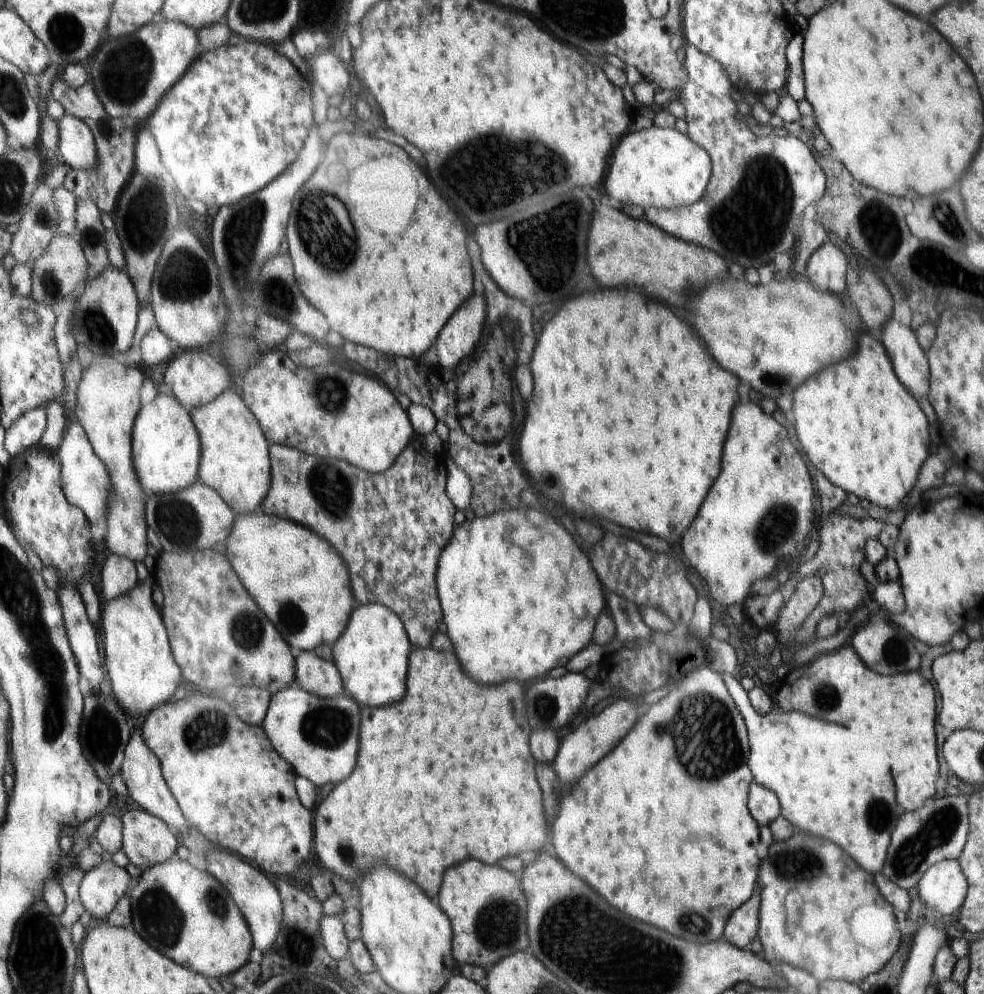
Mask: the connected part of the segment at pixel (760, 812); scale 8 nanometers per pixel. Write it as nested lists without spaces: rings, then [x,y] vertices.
[[[754,780],[749,786],[747,805],[751,815],[760,827],[769,826],[780,815],[780,803],[775,797],[775,794],[771,790],[761,787]]]

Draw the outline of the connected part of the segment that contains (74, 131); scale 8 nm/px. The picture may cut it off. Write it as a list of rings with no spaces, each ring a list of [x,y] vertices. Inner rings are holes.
[[[66,112],[56,124],[59,132],[57,159],[74,170],[93,169],[97,165],[98,154],[89,126],[81,118]]]

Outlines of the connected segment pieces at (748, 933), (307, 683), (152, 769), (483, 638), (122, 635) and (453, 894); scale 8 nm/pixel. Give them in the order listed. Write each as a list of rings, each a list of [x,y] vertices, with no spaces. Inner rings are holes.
[[[757,884],[753,895],[728,917],[722,938],[741,949],[750,949],[750,943],[759,931],[760,888]]]
[[[300,651],[297,658],[297,681],[302,690],[322,698],[344,695],[344,682],[332,661],[318,658],[314,651]]]
[[[132,728],[125,748],[125,757],[121,764],[121,774],[130,796],[144,810],[149,811],[156,818],[161,818],[164,822],[169,823],[170,826],[175,827],[179,832],[184,832],[190,828],[188,820],[182,814],[182,810],[180,810],[180,806],[172,790],[170,790],[170,786],[165,781],[160,759],[154,754],[153,750],[150,750],[149,745],[145,742],[143,731],[140,729]]]
[[[522,506],[518,510],[506,510],[506,518],[504,518],[504,512],[500,512],[500,514],[494,512],[486,518],[468,515],[465,522],[458,526],[458,534],[454,534],[454,542],[450,542],[450,546],[445,547],[446,554],[442,554],[442,570],[438,570],[437,585],[438,594],[442,594],[442,606],[446,606],[446,628],[448,628],[448,636],[454,646],[454,652],[458,654],[458,658],[462,658],[462,666],[466,666],[466,670],[470,670],[470,674],[474,674],[474,678],[478,678],[478,682],[498,684],[498,682],[510,680],[510,678],[518,680],[518,682],[528,682],[530,678],[550,672],[553,668],[565,667],[575,654],[591,644],[596,618],[603,611],[602,608],[606,608],[604,594],[602,594],[600,582],[598,582],[588,558],[574,544],[572,536],[558,522],[554,522],[548,514],[544,516],[544,512],[538,512],[532,508],[528,510]],[[504,522],[506,522],[506,560],[504,560]]]
[[[152,577],[122,597],[110,599],[101,611],[104,629],[104,664],[113,688],[113,694],[120,700],[129,718],[150,714],[170,700],[176,686],[183,677],[181,667],[172,658],[169,632],[162,624],[163,616],[152,602]]]
[[[466,860],[462,866],[446,870],[446,886],[441,886],[438,906],[447,914],[453,927],[453,955],[460,965],[476,965],[486,971],[500,959],[528,948],[527,900],[521,889],[521,878],[496,865]]]

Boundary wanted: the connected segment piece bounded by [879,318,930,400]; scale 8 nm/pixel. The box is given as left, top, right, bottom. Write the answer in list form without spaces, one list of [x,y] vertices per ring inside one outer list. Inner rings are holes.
[[[892,318],[879,333],[894,372],[902,386],[916,400],[927,398],[930,384],[929,362],[915,331]]]

